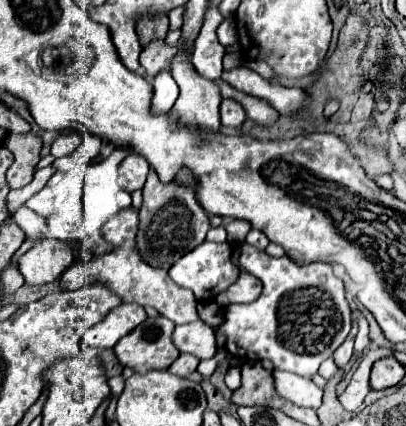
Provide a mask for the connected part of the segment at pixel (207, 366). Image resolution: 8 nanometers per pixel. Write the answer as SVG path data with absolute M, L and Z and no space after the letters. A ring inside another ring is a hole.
M221 350L215 358L211 358L211 360L201 360L201 364L197 366L197 372L199 372L203 378L209 378L221 360L227 360L227 352L223 352L223 350Z

